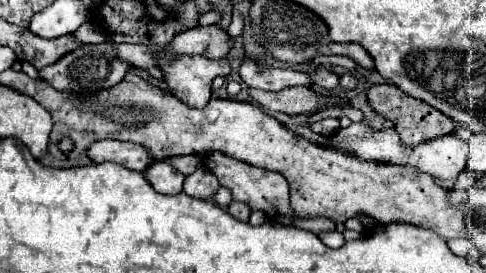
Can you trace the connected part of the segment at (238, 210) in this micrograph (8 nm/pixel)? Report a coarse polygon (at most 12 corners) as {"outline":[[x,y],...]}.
{"outline":[[233,200],[229,214],[241,222],[247,222],[251,210],[247,204]]}

